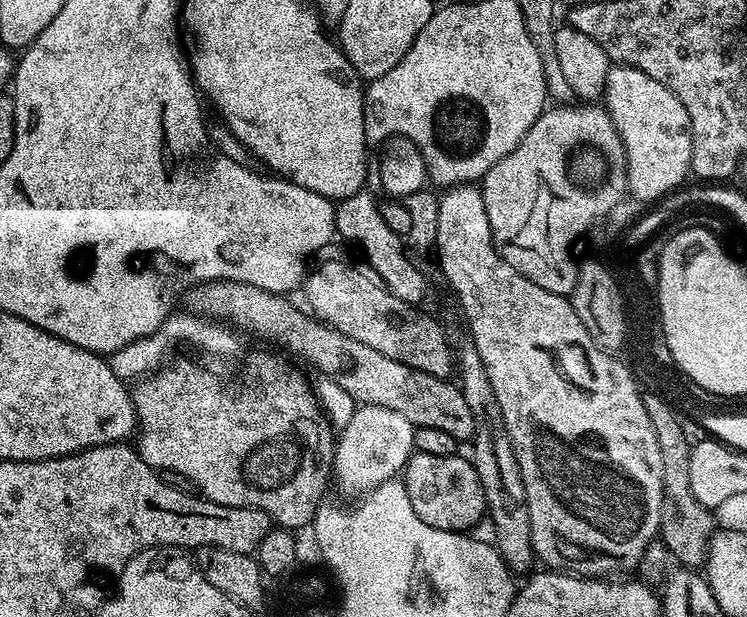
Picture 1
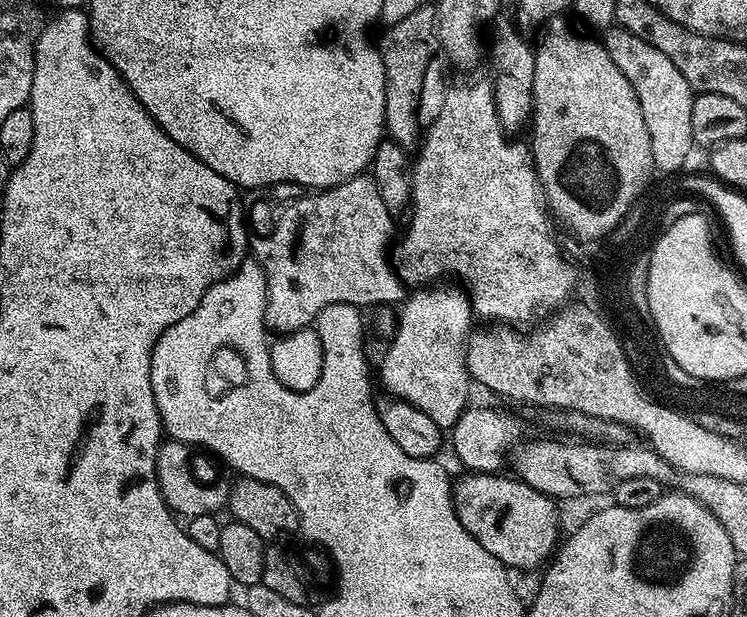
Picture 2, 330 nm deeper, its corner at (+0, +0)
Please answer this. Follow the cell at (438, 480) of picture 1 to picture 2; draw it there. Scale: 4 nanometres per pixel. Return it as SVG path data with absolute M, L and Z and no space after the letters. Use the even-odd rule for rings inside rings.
M468 472L461 480L457 479L453 483L452 501L458 514L458 522L462 522L462 526L466 526L466 530L470 530L470 534L474 534L474 538L478 538L478 542L482 542L482 546L486 546L486 550L490 550L490 554L494 554L494 558L498 558L498 562L502 562L505 568L536 568L540 563L543 565L557 551L558 541L561 539L560 516L556 513L557 501L534 490L534 486L522 482L515 475L504 475Z

